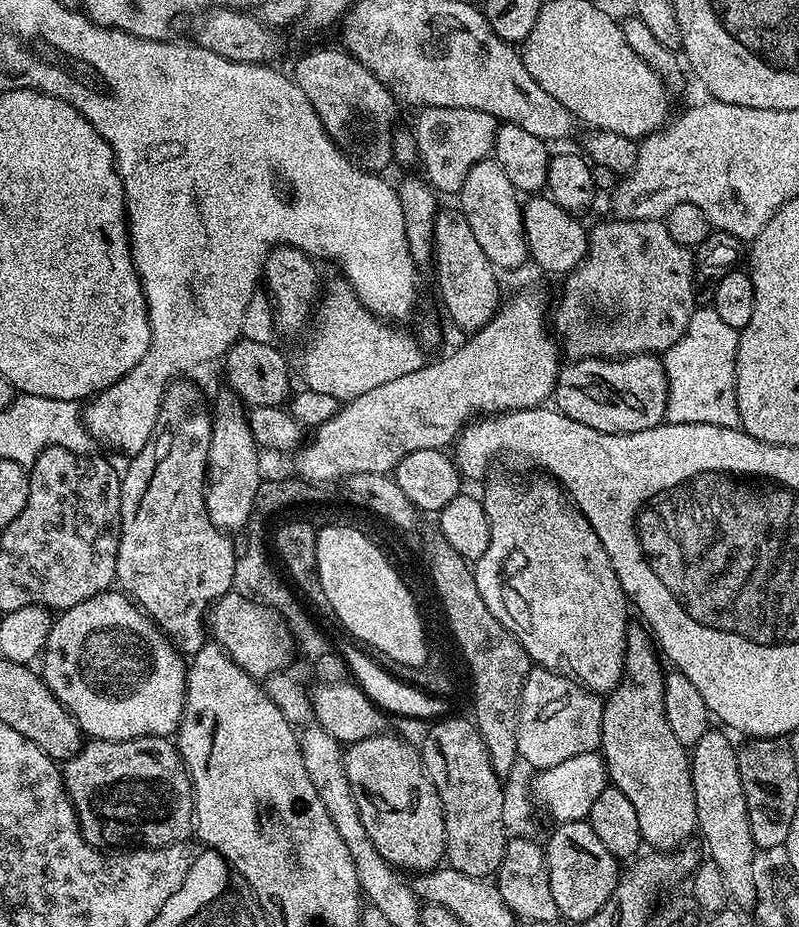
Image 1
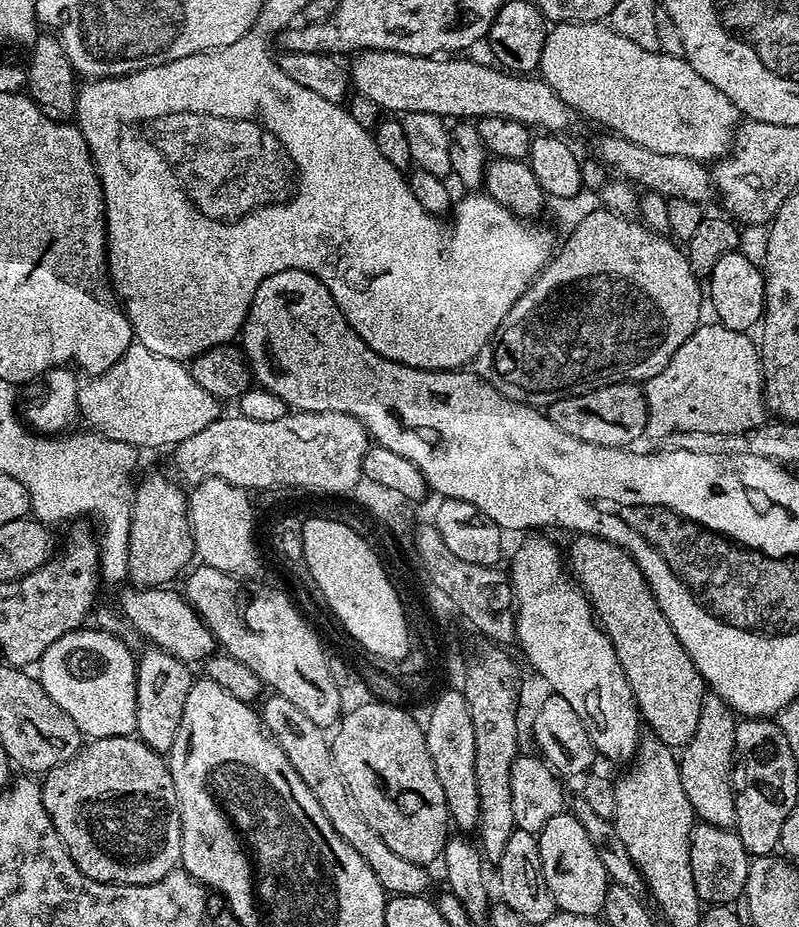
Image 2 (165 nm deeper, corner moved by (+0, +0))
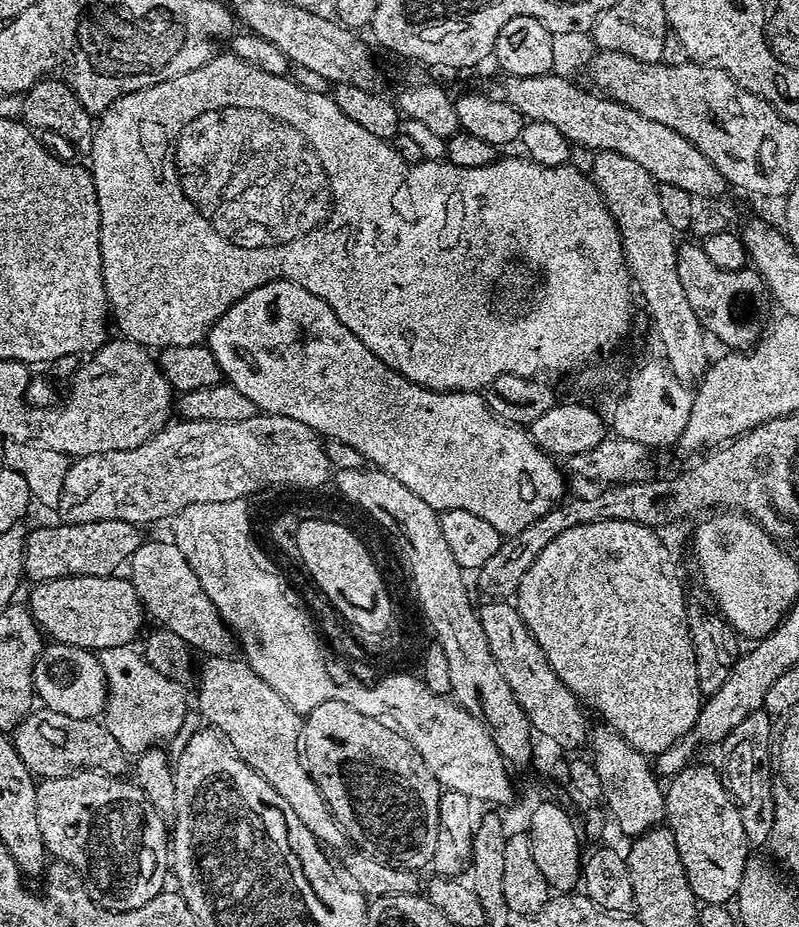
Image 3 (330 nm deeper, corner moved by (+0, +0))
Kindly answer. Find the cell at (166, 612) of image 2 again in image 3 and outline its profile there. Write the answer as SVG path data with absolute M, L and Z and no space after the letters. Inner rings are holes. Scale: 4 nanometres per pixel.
M123 575L111 576L71 576L46 580L35 585L32 597L26 600L26 607L32 613L36 627L49 641L66 646L78 646L89 650L99 650L110 646L128 646L136 635L141 635L140 627L146 621L143 604L134 590L131 579Z

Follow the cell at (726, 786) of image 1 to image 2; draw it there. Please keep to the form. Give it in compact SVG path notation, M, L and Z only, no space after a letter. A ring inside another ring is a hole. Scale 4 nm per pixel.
M705 691L694 738L690 738L690 742L684 745L678 756L682 790L686 790L686 798L690 798L690 806L696 811L697 821L719 828L732 828L736 822L732 793L732 762L736 755L734 734L737 719L737 713L733 712L717 692Z

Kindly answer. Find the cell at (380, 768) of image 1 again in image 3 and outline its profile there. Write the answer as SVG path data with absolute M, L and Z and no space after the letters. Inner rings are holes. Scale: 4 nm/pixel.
M327 700L303 717L302 755L318 790L326 798L334 818L346 831L357 849L371 854L383 864L413 870L427 869L432 863L434 842L438 838L440 783L430 774L415 746L395 728L388 728L366 714L358 714L346 702Z

